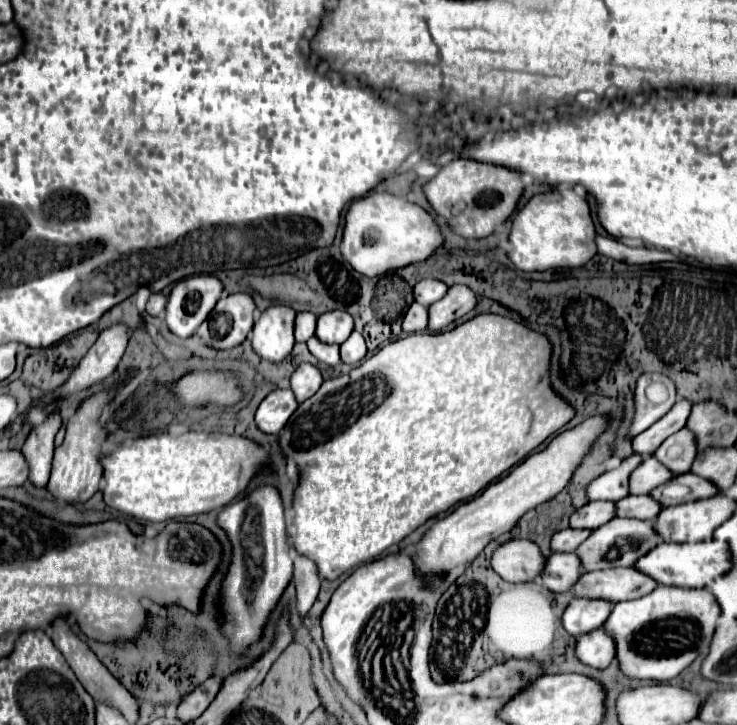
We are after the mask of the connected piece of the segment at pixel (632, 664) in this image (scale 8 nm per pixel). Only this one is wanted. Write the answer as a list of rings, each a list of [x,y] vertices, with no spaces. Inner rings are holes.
[[[658,585],[652,593],[612,607],[602,629],[614,639],[620,671],[630,679],[670,681],[698,655],[708,653],[720,607],[708,589]]]

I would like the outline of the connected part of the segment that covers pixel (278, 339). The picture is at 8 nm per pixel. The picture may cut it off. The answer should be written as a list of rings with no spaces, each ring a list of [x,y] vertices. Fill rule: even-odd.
[[[268,307],[252,329],[252,347],[268,363],[284,361],[294,347],[294,317],[290,307]]]

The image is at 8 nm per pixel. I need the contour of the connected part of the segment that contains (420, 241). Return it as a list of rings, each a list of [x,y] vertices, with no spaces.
[[[368,193],[366,197],[352,201],[348,207],[340,251],[354,271],[366,277],[376,277],[388,269],[428,259],[440,243],[442,235],[436,223],[422,207],[388,193]]]

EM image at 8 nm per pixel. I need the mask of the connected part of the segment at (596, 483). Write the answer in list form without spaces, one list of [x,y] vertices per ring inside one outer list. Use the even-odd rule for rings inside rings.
[[[630,455],[622,459],[622,463],[596,477],[588,487],[586,487],[586,499],[588,501],[618,501],[620,497],[628,495],[628,477],[630,471],[636,469],[636,465],[642,461],[640,455]]]

